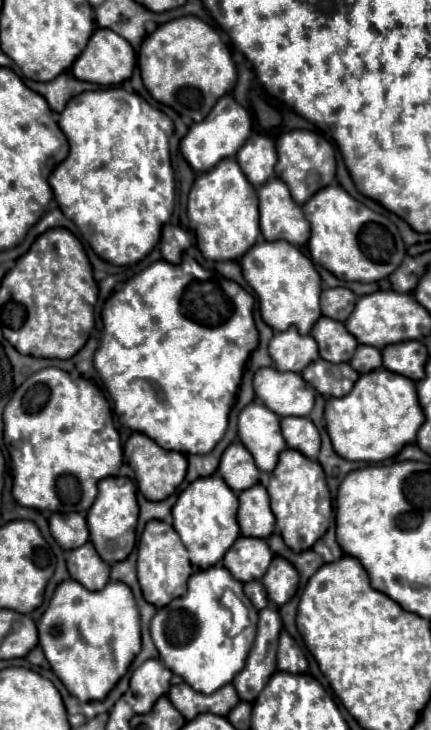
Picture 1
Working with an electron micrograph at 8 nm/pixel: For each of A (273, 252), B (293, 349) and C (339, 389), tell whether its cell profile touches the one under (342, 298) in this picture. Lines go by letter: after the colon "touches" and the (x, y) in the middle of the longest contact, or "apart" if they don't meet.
A: touches (319, 302)
B: apart
C: apart

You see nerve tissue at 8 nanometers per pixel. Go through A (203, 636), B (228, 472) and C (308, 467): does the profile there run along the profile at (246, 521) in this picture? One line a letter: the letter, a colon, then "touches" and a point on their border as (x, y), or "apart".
A: apart
B: touches (249, 486)
C: touches (270, 506)

